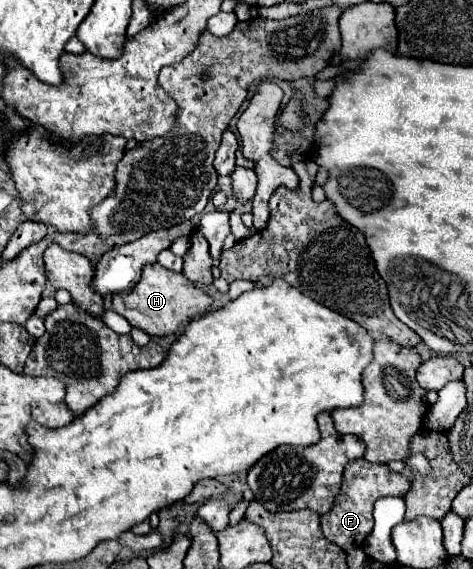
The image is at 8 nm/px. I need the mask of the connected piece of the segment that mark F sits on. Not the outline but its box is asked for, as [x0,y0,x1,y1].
[321,460,411,552]

